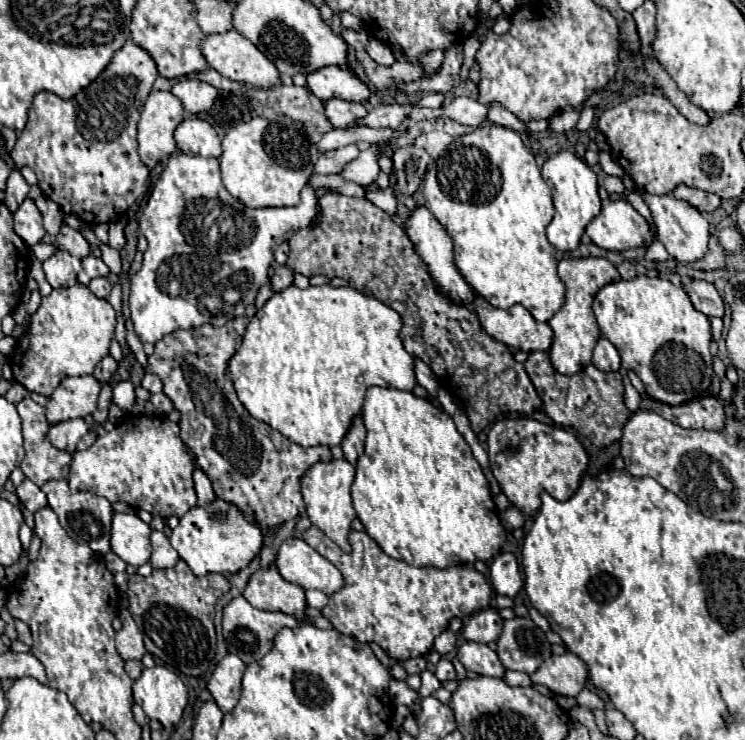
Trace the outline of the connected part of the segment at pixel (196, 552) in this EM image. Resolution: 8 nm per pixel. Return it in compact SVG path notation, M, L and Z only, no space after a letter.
M215 496L213 502L205 504L205 508L203 506L191 508L179 520L177 528L173 529L173 548L197 576L205 576L211 572L233 574L245 568L259 554L261 546L263 546L263 530L259 528L259 524L249 522L235 504L229 504L219 496Z

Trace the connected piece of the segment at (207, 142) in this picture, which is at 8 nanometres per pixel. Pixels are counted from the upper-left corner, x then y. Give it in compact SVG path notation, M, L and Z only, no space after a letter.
M185 118L175 128L177 148L185 154L221 156L221 138L215 128L201 118Z

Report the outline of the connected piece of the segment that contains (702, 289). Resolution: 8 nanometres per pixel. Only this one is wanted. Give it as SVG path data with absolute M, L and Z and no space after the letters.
M691 280L687 286L687 294L689 294L695 310L703 312L705 316L723 318L723 300L713 284L709 284L705 280Z

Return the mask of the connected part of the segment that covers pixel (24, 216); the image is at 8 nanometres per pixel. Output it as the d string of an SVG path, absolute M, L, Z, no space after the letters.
M27 198L15 212L15 232L29 244L37 244L41 242L41 238L45 236L45 228L43 228L43 218L41 212L37 210L35 202L31 198Z

